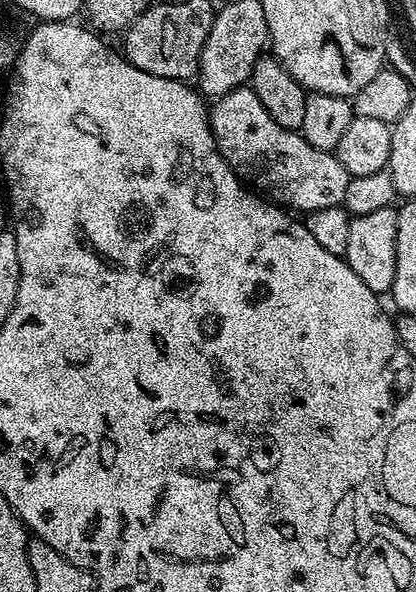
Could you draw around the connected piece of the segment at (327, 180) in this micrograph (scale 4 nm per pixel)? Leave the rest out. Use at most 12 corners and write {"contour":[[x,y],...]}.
{"contour":[[244,85],[209,118],[220,157],[270,202],[342,204],[334,153],[277,125]]}

